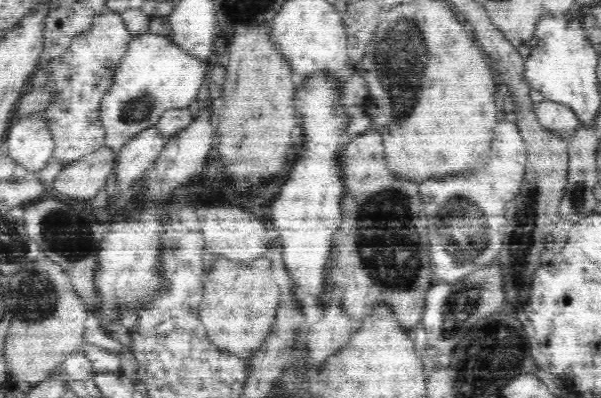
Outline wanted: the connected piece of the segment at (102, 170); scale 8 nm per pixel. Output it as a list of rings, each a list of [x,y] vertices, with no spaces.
[[[105,146],[66,164],[54,178],[52,187],[72,198],[91,199],[105,187],[115,156]]]

